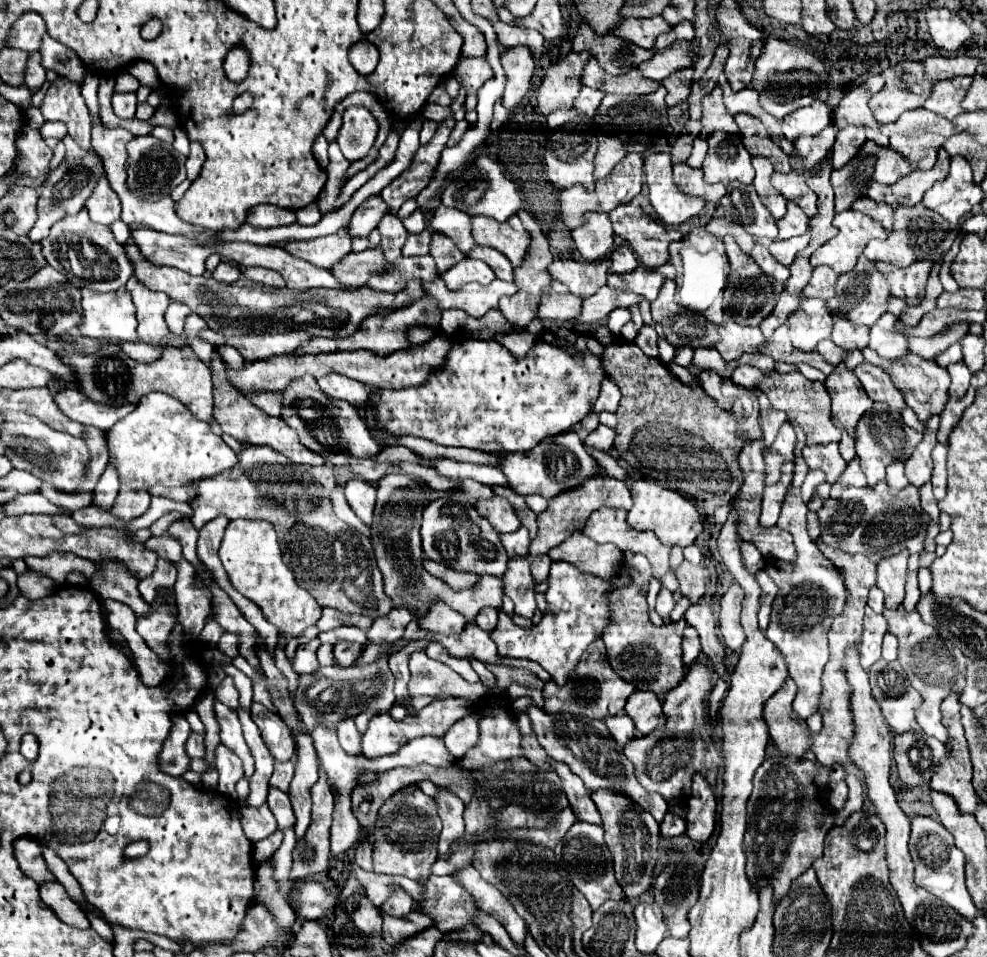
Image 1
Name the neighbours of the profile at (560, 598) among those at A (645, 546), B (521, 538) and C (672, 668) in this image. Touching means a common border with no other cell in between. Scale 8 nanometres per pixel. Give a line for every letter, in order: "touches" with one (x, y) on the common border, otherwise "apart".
A: apart
B: apart
C: touches (608, 613)

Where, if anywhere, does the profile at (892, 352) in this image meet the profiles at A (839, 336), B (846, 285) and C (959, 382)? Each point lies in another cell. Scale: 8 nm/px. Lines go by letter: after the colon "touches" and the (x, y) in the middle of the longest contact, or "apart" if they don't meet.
A: touches (868, 337)
B: touches (878, 319)
C: apart

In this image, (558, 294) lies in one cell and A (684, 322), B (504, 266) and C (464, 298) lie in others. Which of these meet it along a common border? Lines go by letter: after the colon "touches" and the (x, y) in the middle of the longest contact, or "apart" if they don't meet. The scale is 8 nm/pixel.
A: apart
B: apart
C: apart

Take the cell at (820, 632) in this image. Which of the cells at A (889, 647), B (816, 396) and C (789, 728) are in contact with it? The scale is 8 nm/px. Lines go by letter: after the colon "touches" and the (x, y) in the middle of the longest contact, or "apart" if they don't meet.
A: apart
B: touches (802, 431)
C: touches (795, 698)

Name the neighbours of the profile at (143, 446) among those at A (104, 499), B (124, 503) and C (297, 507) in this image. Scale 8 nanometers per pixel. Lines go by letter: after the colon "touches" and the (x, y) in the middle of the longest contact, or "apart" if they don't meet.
A: touches (115, 473)
B: touches (132, 488)
C: touches (218, 472)

